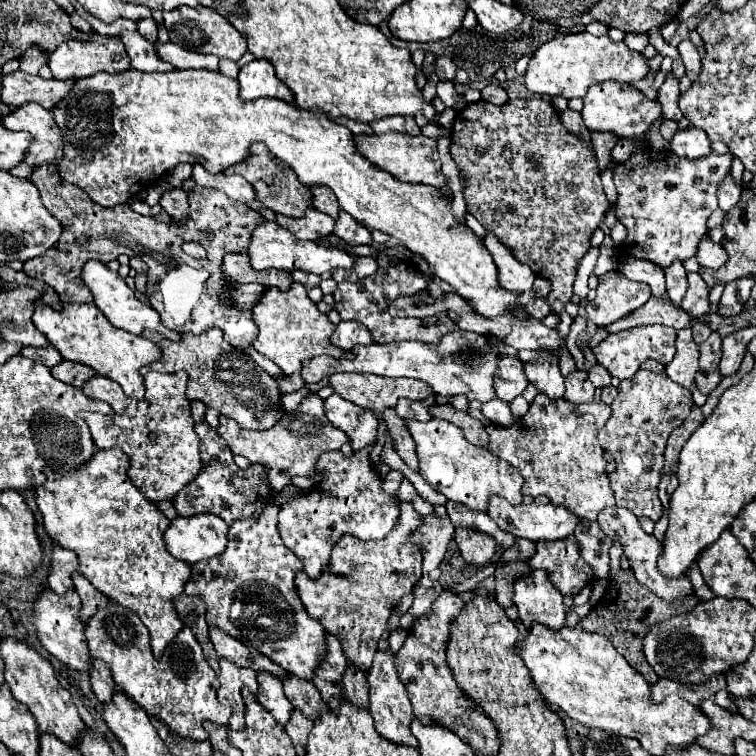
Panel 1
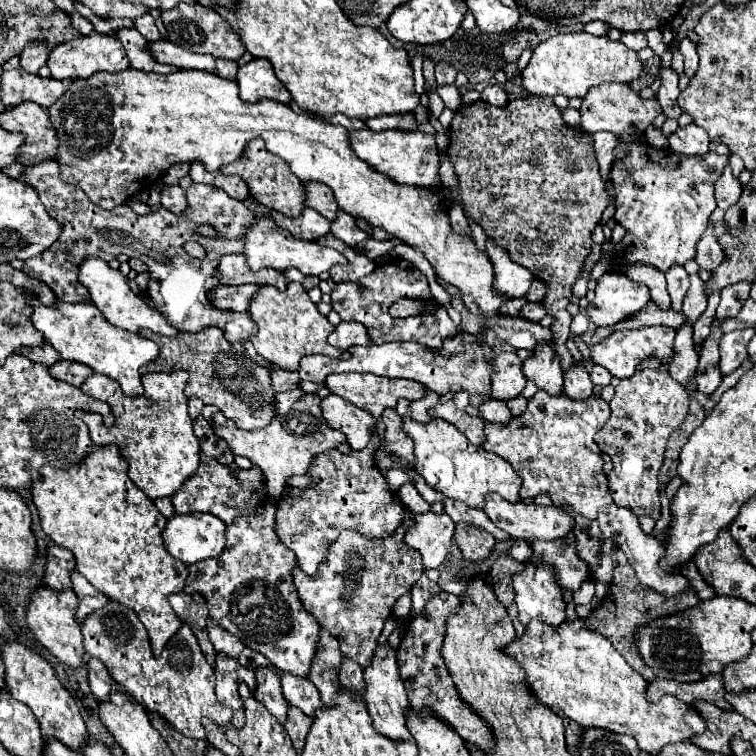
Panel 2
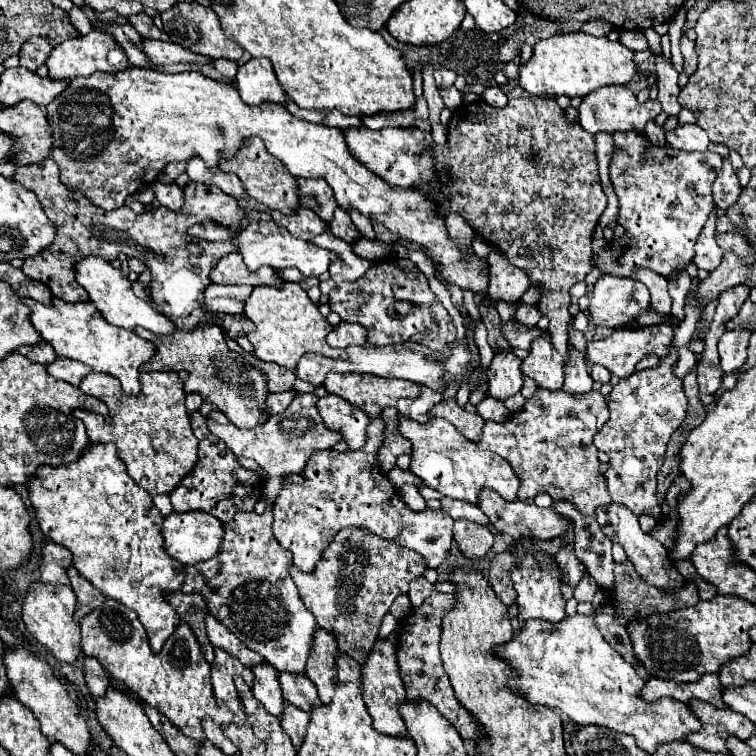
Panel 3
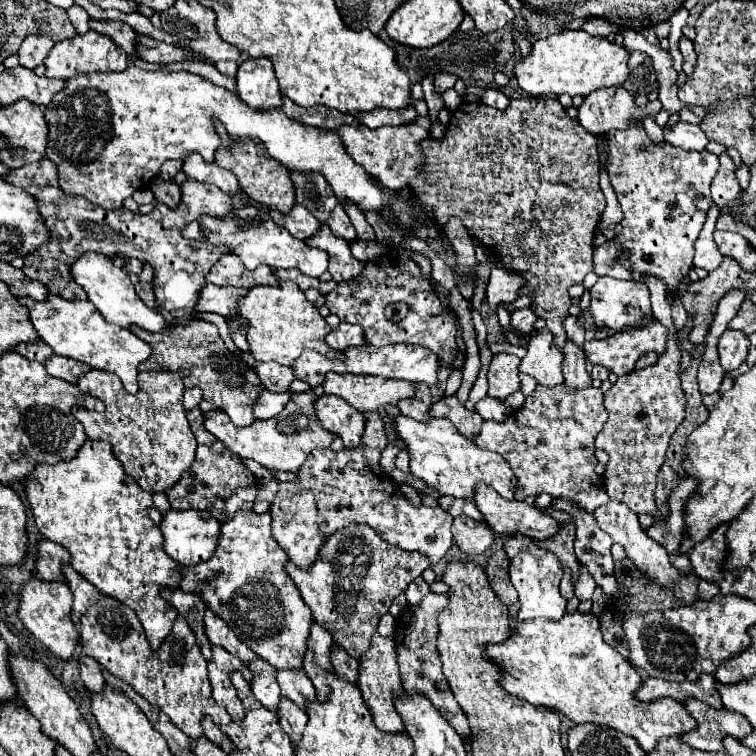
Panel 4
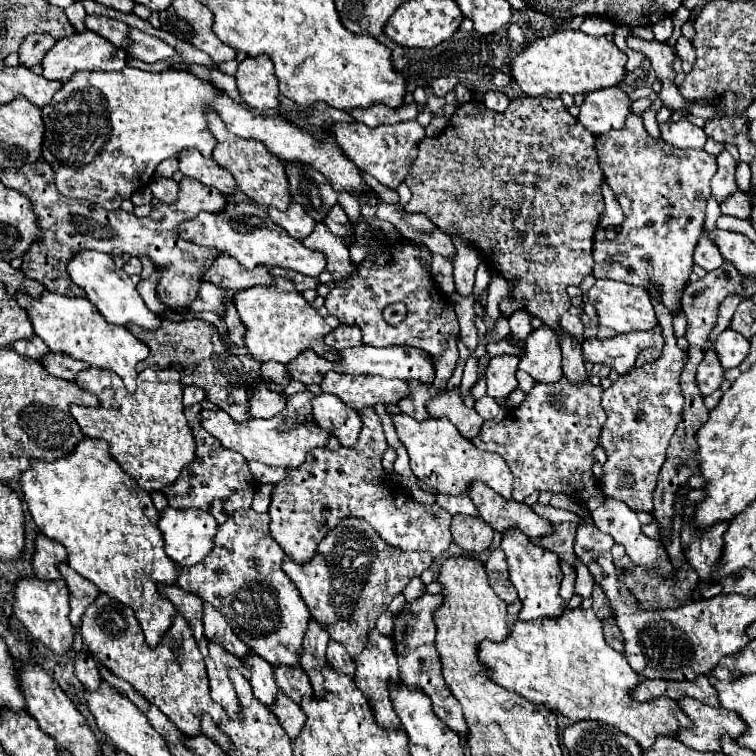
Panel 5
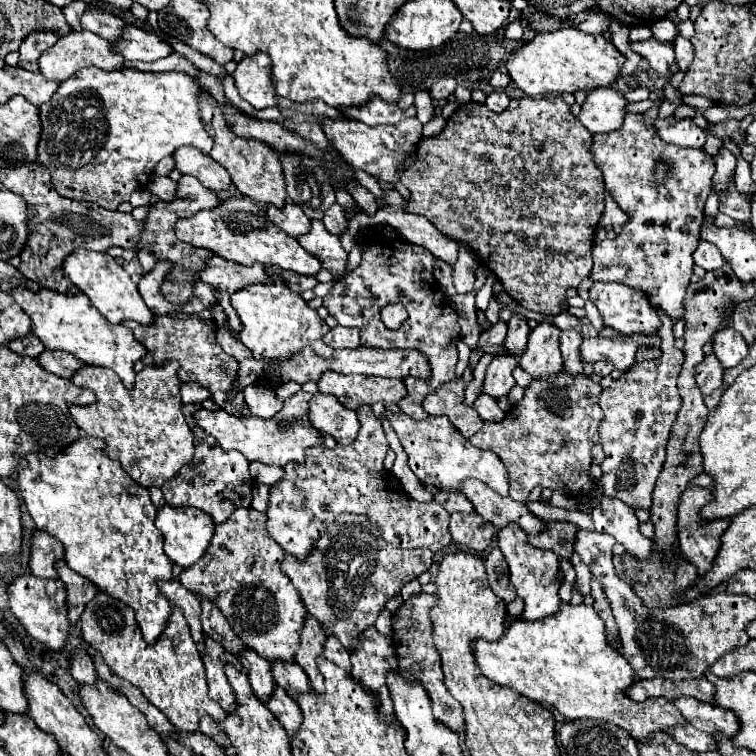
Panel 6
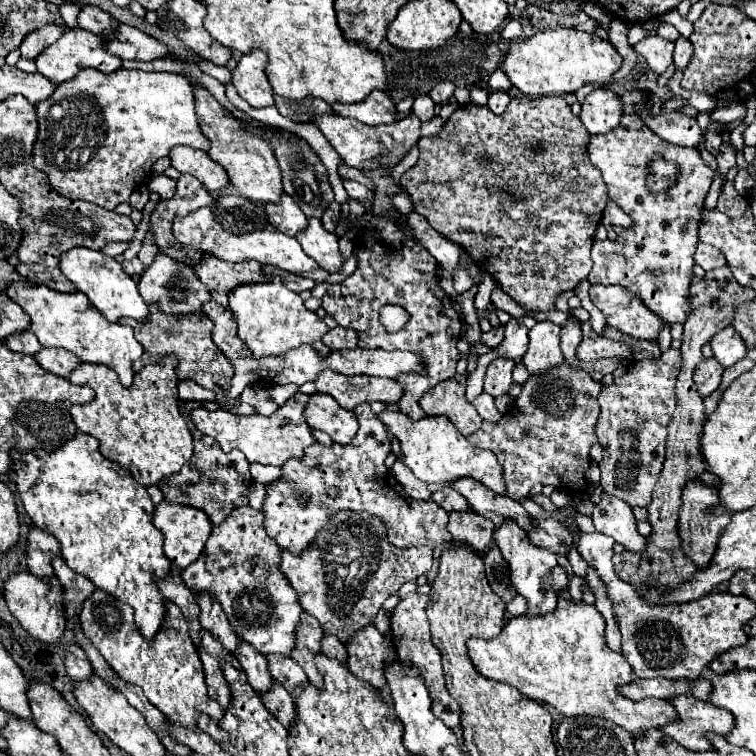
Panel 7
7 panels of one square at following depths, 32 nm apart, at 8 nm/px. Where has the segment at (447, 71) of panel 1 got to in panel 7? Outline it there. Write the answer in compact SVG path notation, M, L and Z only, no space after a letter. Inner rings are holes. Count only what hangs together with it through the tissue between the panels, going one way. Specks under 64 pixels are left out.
M438 82L438 84L434 86L434 90L430 90L430 98L432 98L436 104L446 102L446 100L452 98L454 88L456 88L454 82Z

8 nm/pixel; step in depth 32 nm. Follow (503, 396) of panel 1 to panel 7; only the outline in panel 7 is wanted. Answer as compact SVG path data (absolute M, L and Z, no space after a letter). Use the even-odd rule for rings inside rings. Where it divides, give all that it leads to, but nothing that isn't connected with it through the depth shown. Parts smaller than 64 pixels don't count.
M496 358L490 362L484 378L484 392L498 398L508 392L508 388L514 384L512 380L512 370L516 362L510 358Z

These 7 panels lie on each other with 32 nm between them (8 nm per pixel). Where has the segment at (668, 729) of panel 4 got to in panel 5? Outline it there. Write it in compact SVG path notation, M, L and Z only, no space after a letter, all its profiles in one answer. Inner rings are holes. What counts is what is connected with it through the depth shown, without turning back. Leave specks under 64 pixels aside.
M576 608L564 610L560 618L542 618L542 620L528 620L516 622L510 630L510 636L498 644L482 642L480 644L480 660L488 666L490 676L496 684L504 686L506 690L520 694L532 704L542 704L550 710L558 710L572 722L594 720L608 726L614 726L634 738L644 750L654 746L658 736L676 736L682 728L692 728L694 724L686 718L684 710L680 710L678 702L672 698L656 698L650 702L638 702L632 698L632 690L640 684L640 674L630 668L626 658L610 648L604 642L602 634L602 620L592 612L592 608Z

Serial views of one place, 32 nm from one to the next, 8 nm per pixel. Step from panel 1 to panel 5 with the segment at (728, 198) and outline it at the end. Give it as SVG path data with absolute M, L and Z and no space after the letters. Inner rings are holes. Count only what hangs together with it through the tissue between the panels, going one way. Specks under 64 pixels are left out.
M724 150L718 154L718 172L712 178L712 196L718 204L726 202L732 194L738 192L738 184L734 180L736 162L734 158Z

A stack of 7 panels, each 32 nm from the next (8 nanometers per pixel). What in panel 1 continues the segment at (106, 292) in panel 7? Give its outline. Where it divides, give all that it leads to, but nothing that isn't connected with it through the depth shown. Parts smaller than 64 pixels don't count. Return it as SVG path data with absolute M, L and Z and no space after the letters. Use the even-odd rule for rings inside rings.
M98 260L86 262L86 266L82 268L82 280L84 280L86 286L92 290L92 294L94 294L94 304L104 312L104 316L106 316L116 328L126 330L126 332L132 332L132 334L142 334L144 330L156 330L156 332L160 332L164 338L178 342L180 334L174 332L174 330L166 330L164 324L160 322L158 312L156 312L150 304L140 302L140 300L136 298L134 290L130 290L128 284L126 284L116 272L108 270L102 262L98 262Z

